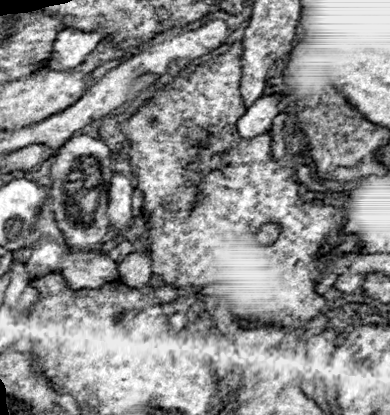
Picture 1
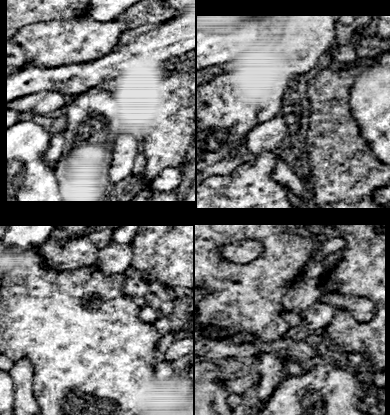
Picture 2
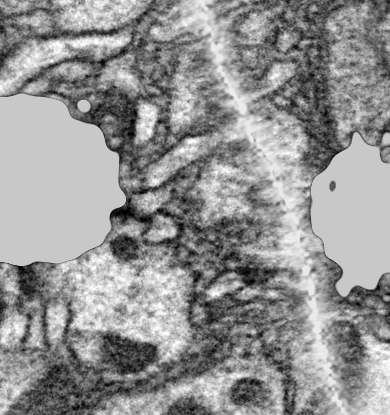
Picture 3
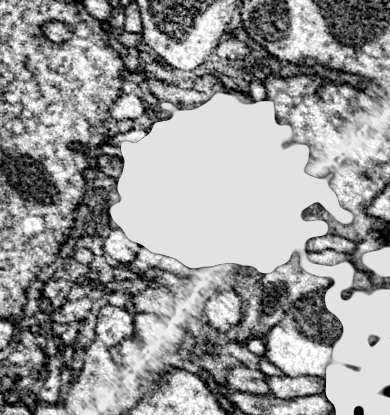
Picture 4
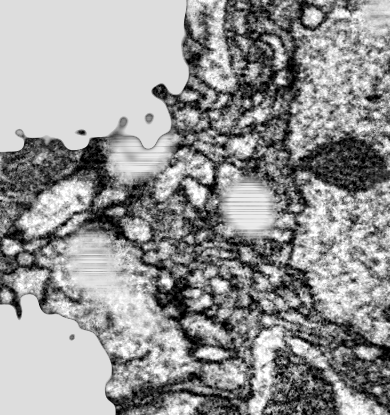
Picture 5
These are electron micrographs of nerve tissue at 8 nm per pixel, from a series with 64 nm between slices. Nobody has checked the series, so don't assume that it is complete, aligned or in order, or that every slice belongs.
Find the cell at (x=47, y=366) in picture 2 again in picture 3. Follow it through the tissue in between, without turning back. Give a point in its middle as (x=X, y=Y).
(x=131, y=302)

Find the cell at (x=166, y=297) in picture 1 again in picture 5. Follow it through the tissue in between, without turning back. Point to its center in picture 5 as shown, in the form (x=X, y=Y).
(x=134, y=229)

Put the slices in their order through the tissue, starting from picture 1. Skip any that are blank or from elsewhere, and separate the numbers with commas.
1, 2, 3, 4, 5

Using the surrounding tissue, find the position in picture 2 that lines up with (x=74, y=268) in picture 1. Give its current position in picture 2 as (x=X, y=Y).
(x=54, y=244)

